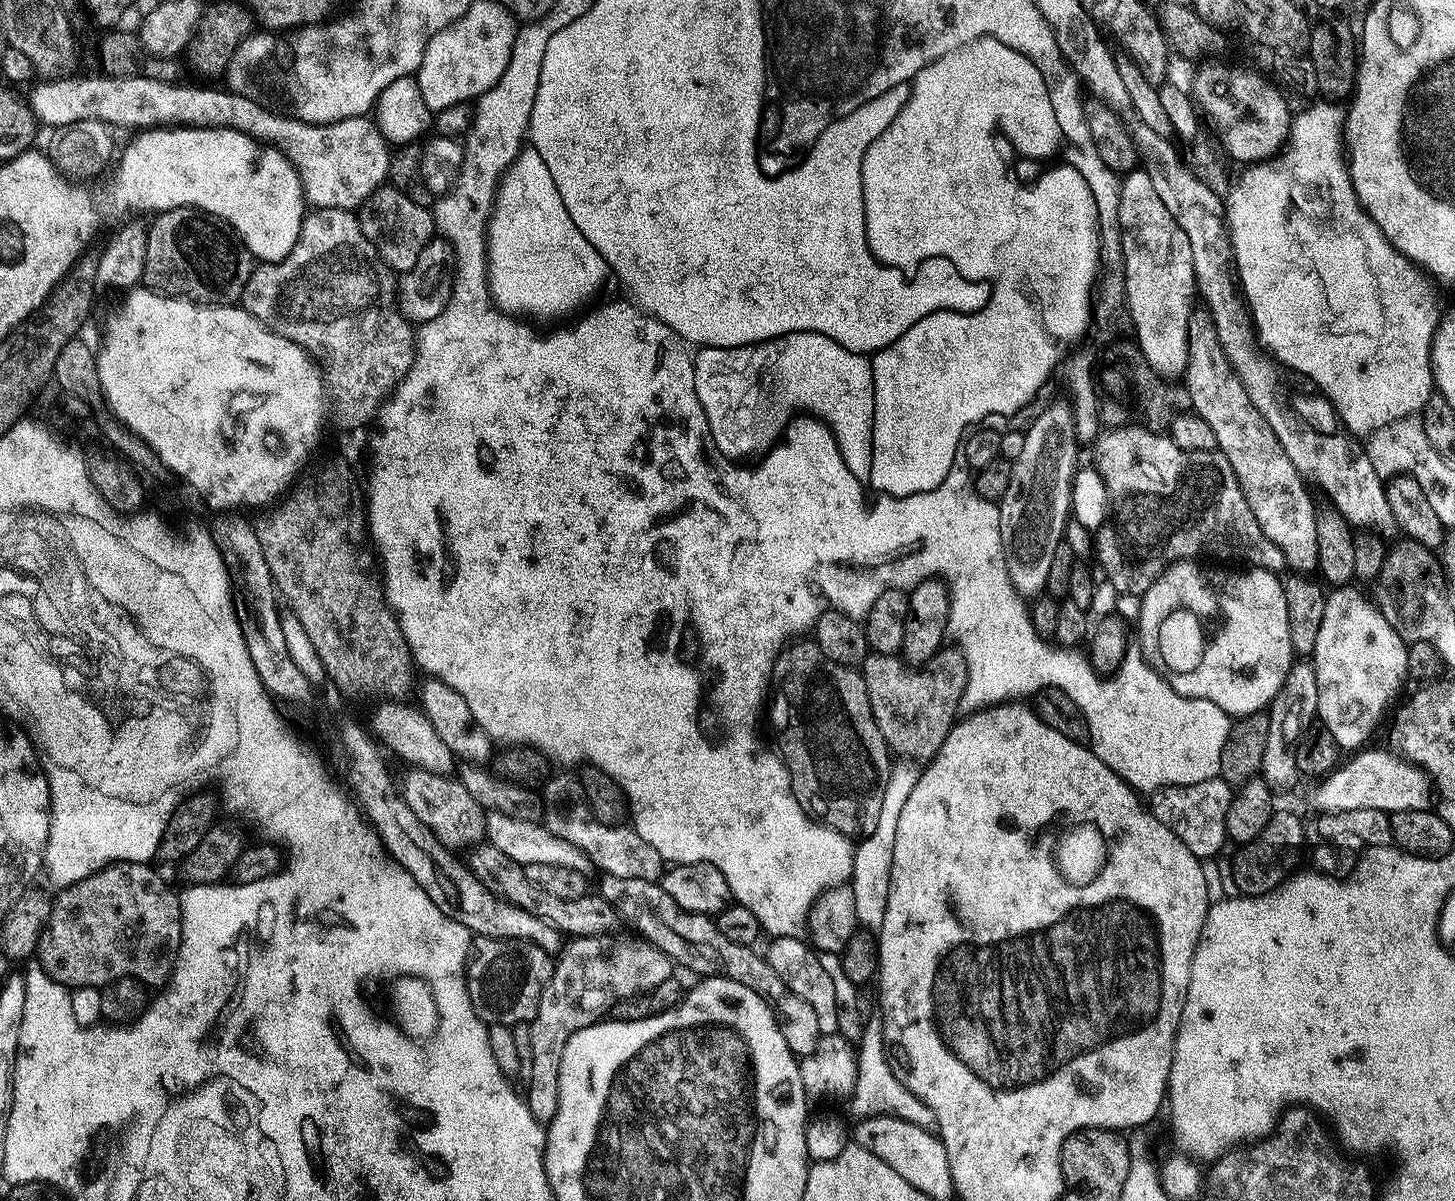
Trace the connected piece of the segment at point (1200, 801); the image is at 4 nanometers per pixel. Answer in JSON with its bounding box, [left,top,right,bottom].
[1150,778,1233,858]

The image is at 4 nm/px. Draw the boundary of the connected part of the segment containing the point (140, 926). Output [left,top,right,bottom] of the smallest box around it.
[38,863,180,990]

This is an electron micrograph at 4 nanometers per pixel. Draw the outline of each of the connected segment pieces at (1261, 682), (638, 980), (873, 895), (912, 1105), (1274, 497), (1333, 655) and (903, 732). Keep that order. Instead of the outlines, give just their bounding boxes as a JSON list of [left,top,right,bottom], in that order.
[[1139,559,1294,718],[526,934,674,1122],[850,794,907,934],[848,1016,935,1129],[1182,340,1319,574],[1312,585,1408,749],[862,647,968,762]]

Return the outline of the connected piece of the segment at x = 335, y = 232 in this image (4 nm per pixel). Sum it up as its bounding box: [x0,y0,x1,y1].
[242,208,416,429]

